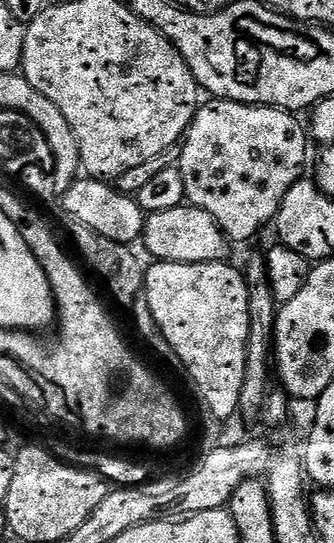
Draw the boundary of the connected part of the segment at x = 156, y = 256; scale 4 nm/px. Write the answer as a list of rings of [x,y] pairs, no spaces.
[[[181,206],[151,213],[144,222],[142,244],[148,247],[153,261],[165,264],[215,264],[227,257],[224,255],[227,254],[228,247],[230,247],[230,241],[218,226],[218,222],[214,222],[214,218],[210,218],[210,214],[206,214],[206,210],[191,206]]]

